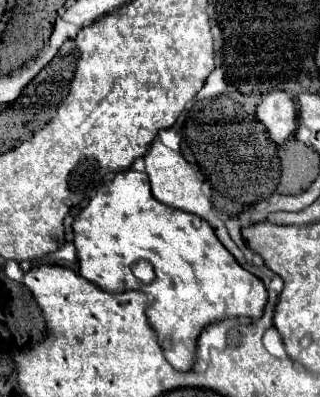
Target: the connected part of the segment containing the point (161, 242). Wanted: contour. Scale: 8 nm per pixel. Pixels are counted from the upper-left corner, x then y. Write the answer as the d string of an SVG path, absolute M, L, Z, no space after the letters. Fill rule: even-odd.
M124 169L114 173L110 181L90 199L90 203L80 209L80 213L74 217L72 229L74 229L74 247L78 255L78 269L80 275L104 291L110 293L120 293L126 289L140 289L148 295L150 305L148 305L148 323L158 335L158 345L162 347L164 357L170 361L174 369L188 371L194 365L194 343L200 331L216 321L216 319L226 319L226 317L248 317L248 319L258 319L262 315L262 309L266 305L268 293L264 283L246 271L244 267L238 265L234 255L218 241L214 235L212 227L202 219L200 227L194 225L194 215L184 213L178 209L170 209L168 205L162 205L156 201L150 193L150 183L148 175L140 173L136 169ZM140 259L146 259L154 267L154 281L148 285L142 285L134 275L132 275L132 265Z

